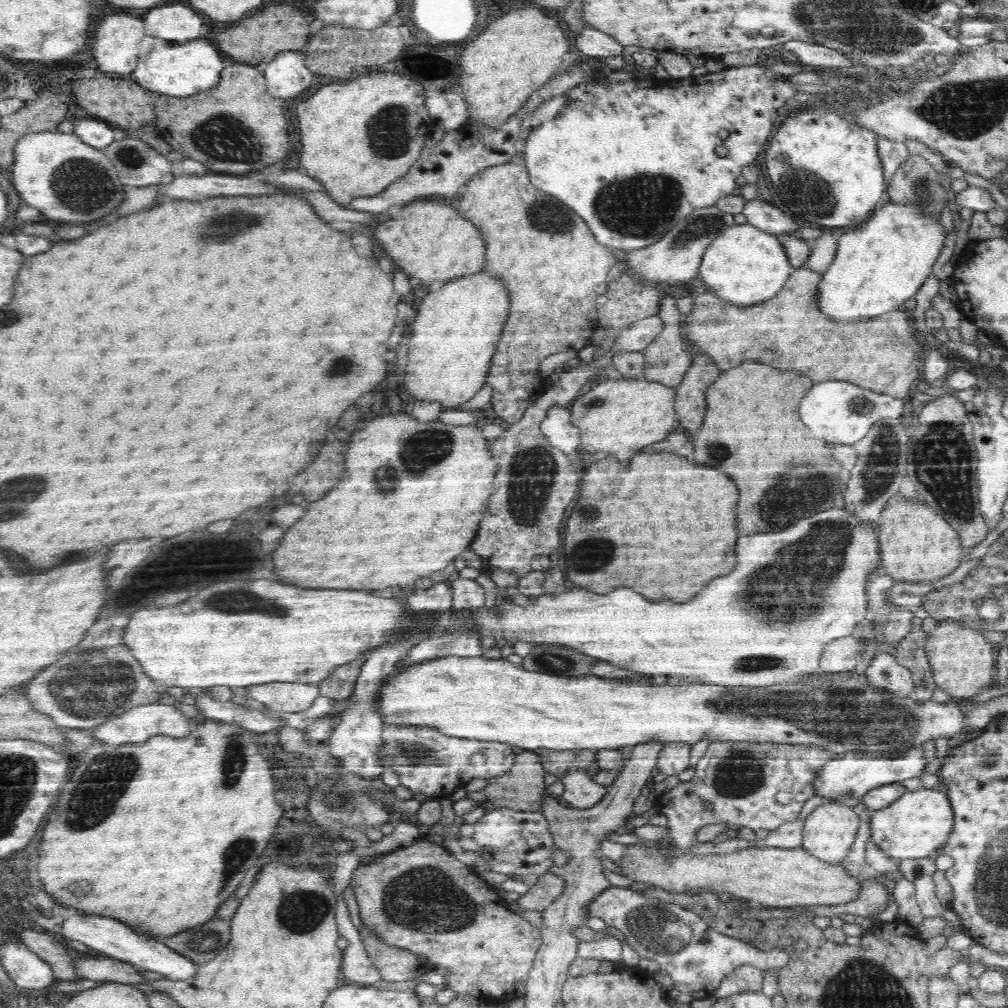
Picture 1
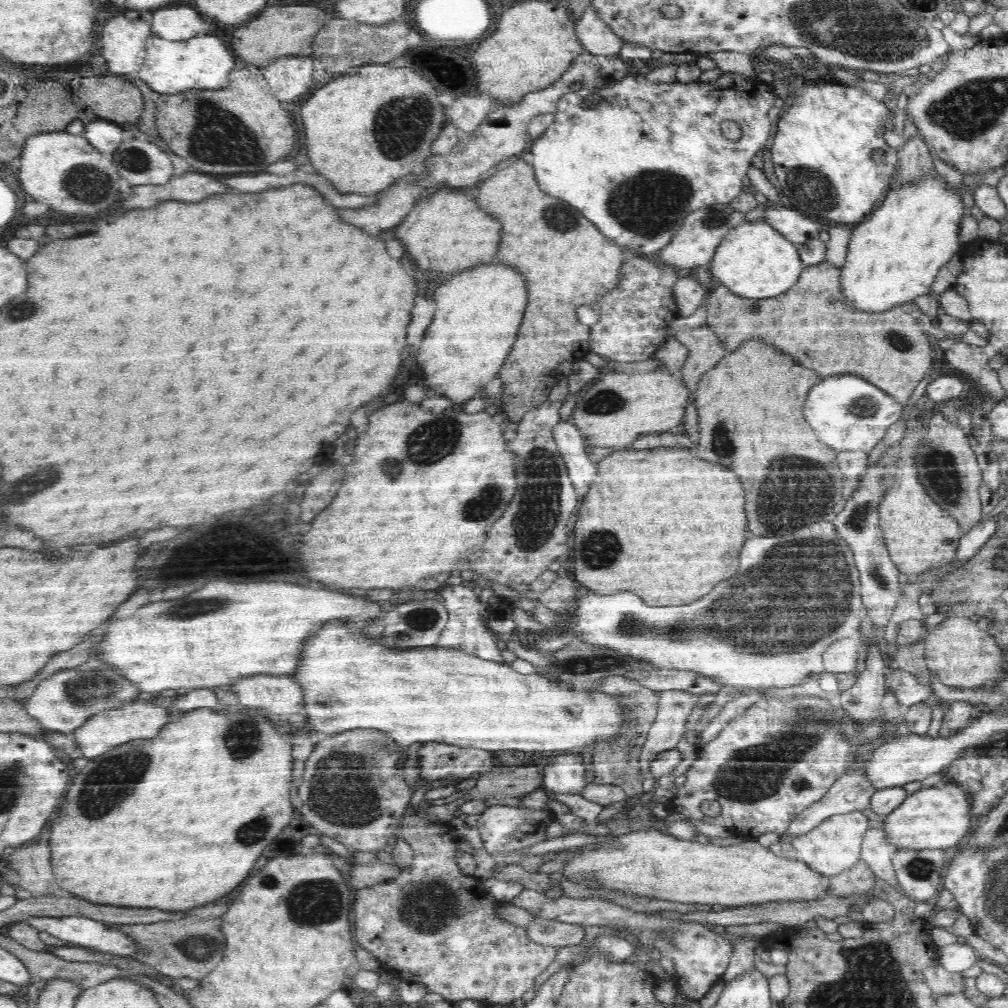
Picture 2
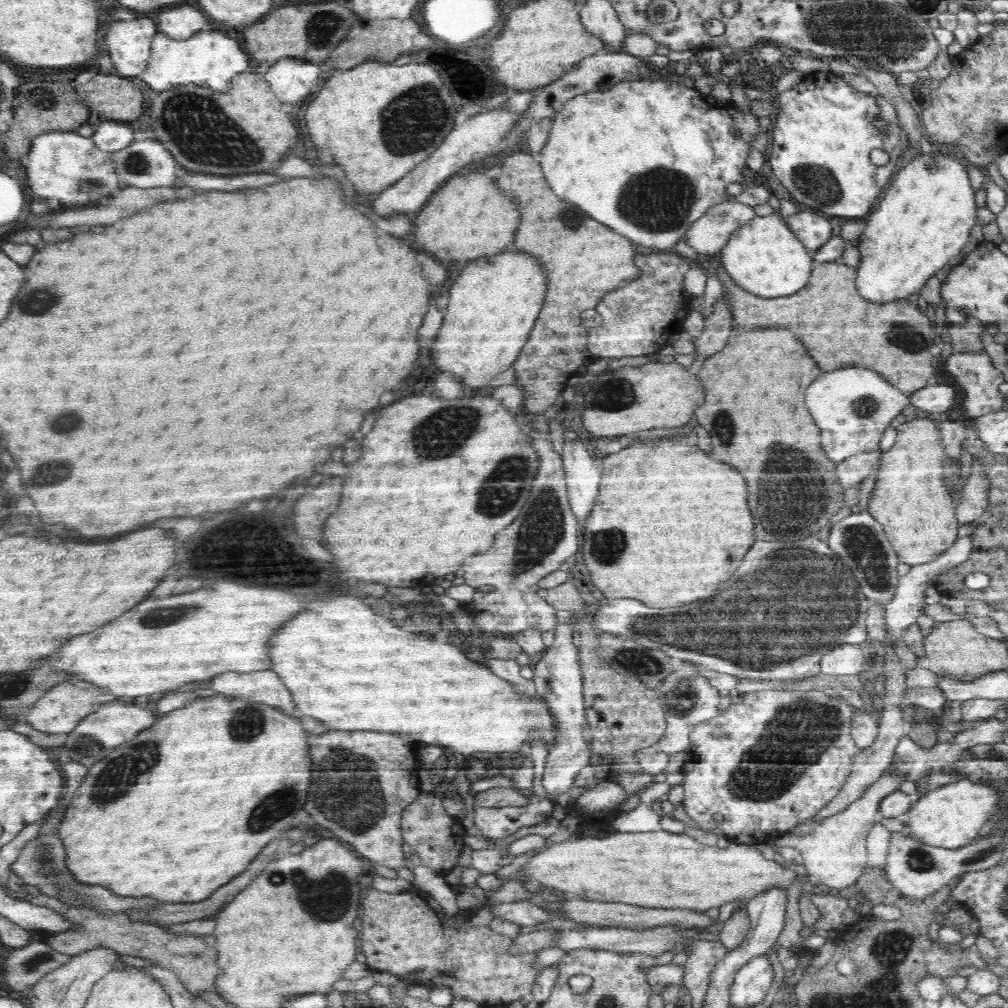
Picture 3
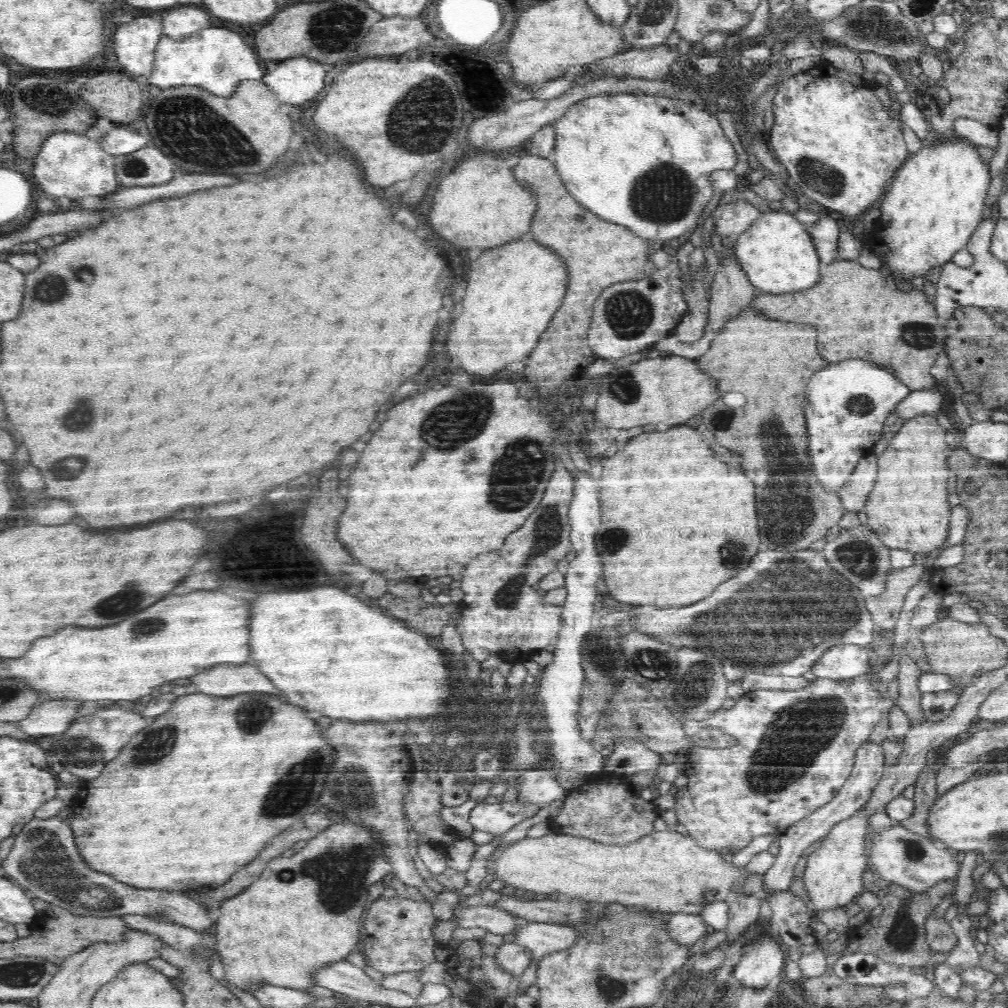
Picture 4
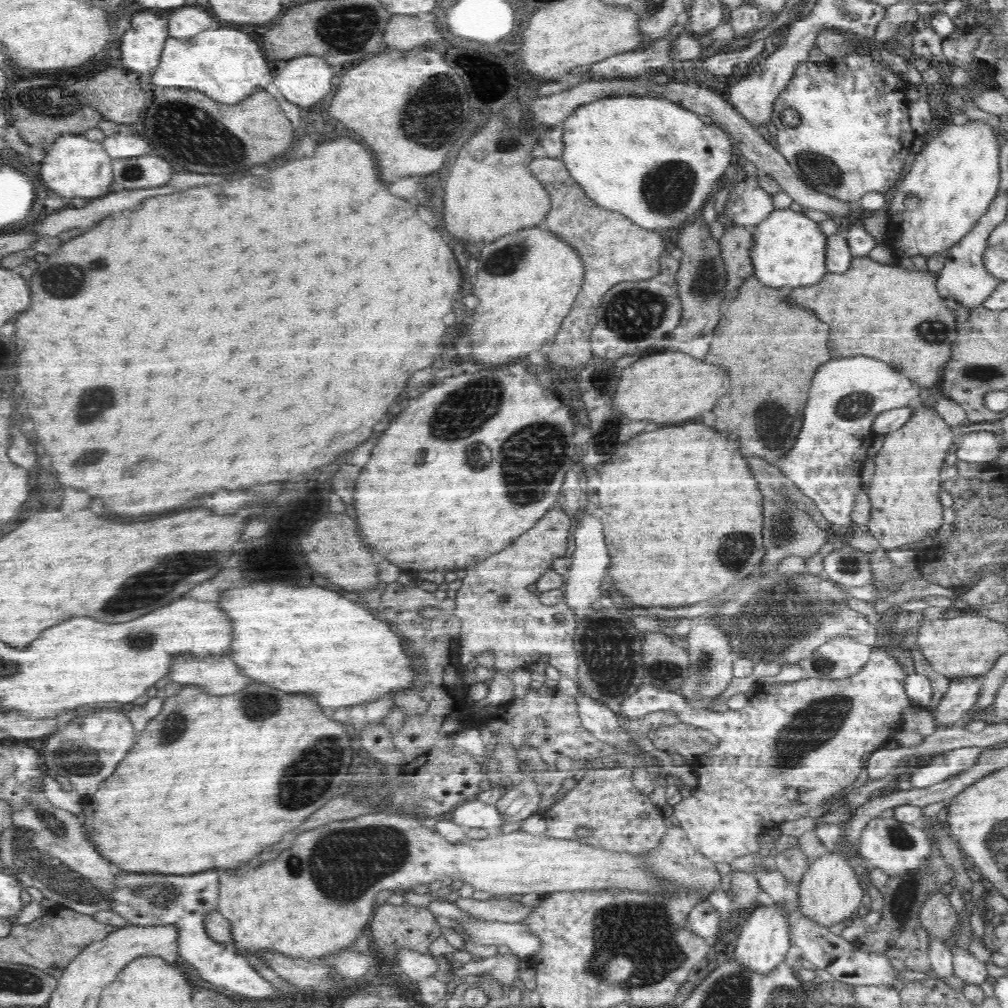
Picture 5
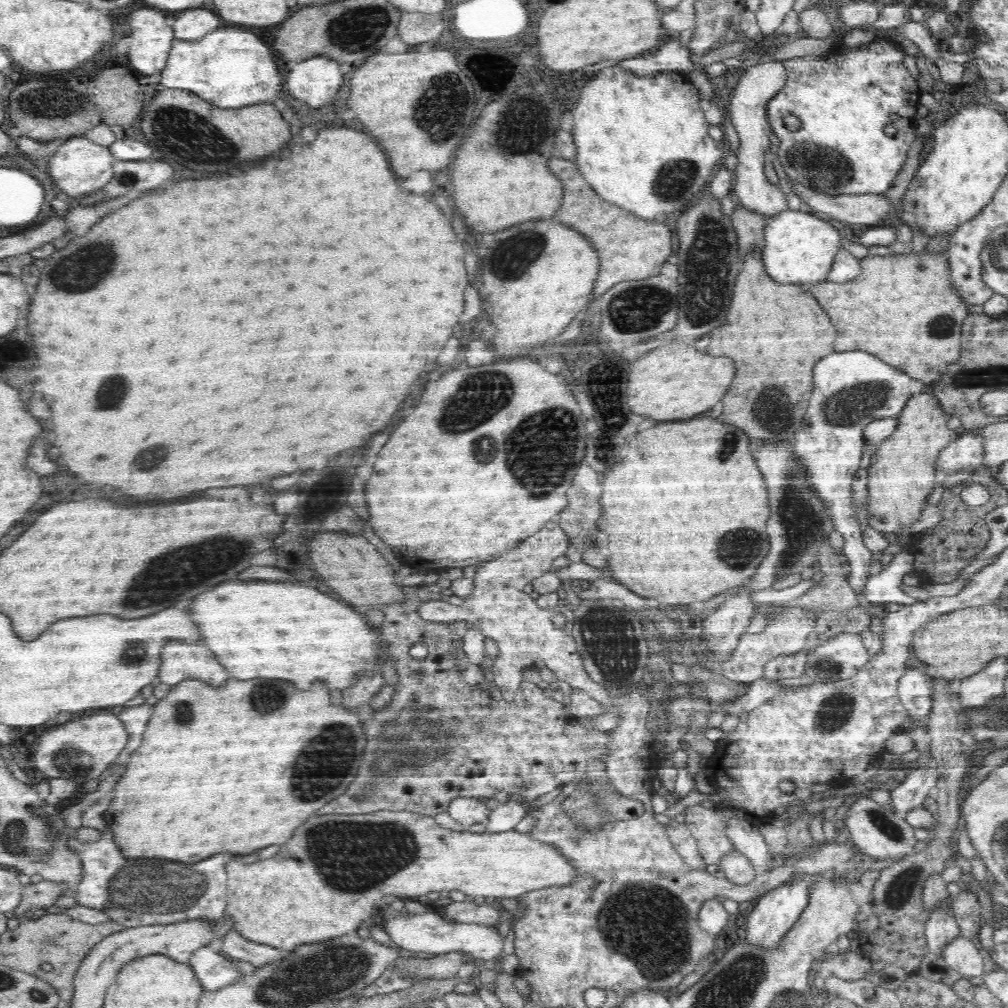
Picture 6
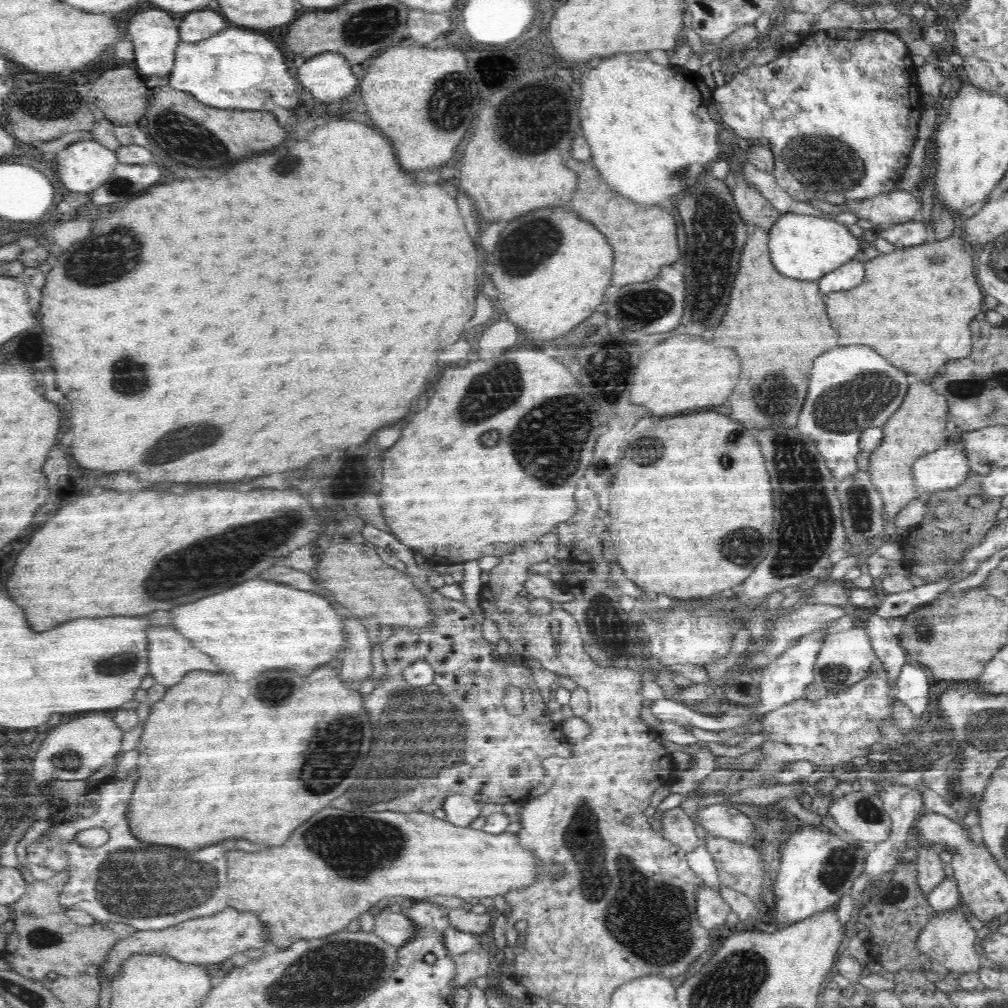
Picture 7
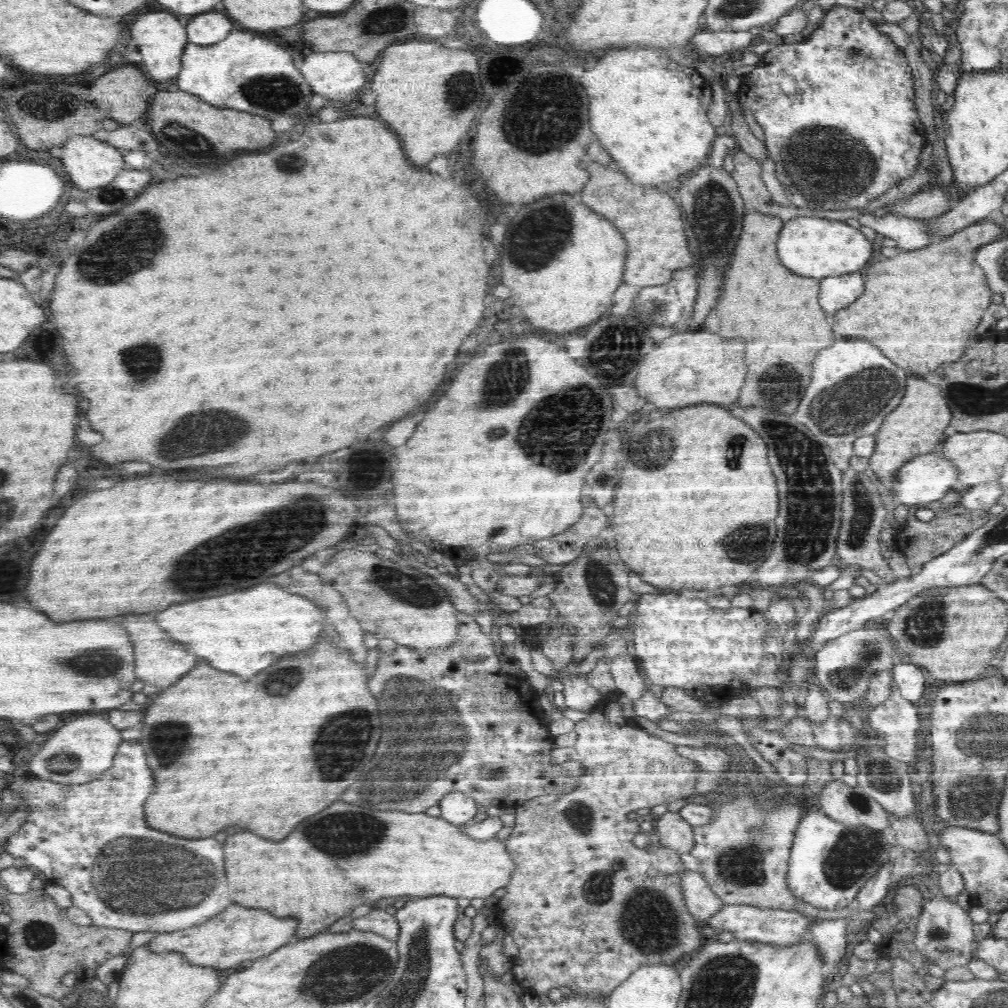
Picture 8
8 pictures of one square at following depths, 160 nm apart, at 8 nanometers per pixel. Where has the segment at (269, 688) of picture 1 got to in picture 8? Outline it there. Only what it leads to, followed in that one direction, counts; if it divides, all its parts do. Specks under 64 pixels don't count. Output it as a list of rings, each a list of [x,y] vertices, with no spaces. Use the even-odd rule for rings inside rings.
[[[126,614],[126,616],[120,616],[116,622],[120,622],[119,626],[125,628],[135,651],[136,678],[147,685],[154,685],[163,690],[178,682],[182,675],[199,663],[198,658],[194,654],[188,654],[182,643],[172,640],[170,635],[154,622],[150,614]]]

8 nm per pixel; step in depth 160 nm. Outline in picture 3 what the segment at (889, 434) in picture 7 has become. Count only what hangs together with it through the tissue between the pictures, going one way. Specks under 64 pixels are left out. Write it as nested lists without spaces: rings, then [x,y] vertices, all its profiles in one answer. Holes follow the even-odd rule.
[[[928,417],[915,418],[895,426],[897,440],[881,456],[876,488],[866,507],[882,525],[899,562],[910,566],[934,560],[958,539],[955,504],[945,482],[945,447],[939,427]]]

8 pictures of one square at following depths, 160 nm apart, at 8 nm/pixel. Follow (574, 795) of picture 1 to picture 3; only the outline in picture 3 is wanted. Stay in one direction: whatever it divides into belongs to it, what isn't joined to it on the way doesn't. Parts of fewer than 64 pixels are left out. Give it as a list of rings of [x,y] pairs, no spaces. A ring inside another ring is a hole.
[[[573,618],[570,622],[561,623],[555,628],[553,644],[544,650],[542,658],[535,664],[533,670],[533,683],[535,684],[537,696],[542,696],[549,713],[554,719],[556,744],[554,748],[550,749],[550,753],[548,753],[544,774],[540,778],[540,783],[545,788],[545,791],[554,797],[566,792],[572,786],[574,778],[578,776],[578,772],[584,766],[591,764],[590,744],[585,742],[584,730],[581,727],[587,718],[585,717],[586,707],[583,702],[584,681],[582,681],[580,651],[574,645],[574,638],[572,637],[574,636],[575,622],[576,618]]]

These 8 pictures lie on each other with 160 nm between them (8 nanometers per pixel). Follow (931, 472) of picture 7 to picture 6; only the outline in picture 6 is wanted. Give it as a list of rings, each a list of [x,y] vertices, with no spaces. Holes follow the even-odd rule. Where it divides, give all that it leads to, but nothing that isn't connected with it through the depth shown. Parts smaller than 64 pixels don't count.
[[[963,434],[957,439],[952,440],[950,444],[947,444],[939,453],[938,460],[936,461],[936,472],[939,477],[943,478],[958,473],[959,471],[969,472],[970,470],[978,470],[982,468],[982,462],[984,462],[984,439],[980,435]]]

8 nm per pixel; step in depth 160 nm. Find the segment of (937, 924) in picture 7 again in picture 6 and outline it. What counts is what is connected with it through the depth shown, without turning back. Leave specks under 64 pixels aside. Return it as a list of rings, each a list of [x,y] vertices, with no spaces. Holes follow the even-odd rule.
[[[962,935],[944,946],[942,958],[946,961],[950,971],[955,970],[962,978],[982,978],[985,975],[986,955],[977,942]]]

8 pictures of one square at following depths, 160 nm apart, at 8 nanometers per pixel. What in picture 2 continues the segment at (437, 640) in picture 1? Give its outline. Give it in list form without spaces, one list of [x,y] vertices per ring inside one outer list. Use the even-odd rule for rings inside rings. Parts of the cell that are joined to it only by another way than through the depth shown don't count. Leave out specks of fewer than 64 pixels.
[[[467,583],[460,585],[443,585],[439,589],[439,596],[444,598],[444,605],[449,614],[445,629],[440,632],[440,638],[435,646],[464,651],[482,660],[505,662],[501,650],[496,647],[497,636],[490,628],[486,628],[484,621],[491,615],[490,607],[480,602],[478,590]]]

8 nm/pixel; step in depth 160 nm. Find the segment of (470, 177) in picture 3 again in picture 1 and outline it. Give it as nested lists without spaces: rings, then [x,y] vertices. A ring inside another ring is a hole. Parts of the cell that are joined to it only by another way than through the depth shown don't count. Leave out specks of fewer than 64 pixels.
[[[414,201],[405,205],[398,220],[389,219],[376,228],[378,242],[388,250],[400,270],[420,278],[420,282],[432,290],[436,290],[438,282],[480,272],[486,262],[482,232],[472,222],[464,220],[452,206],[437,201]]]

